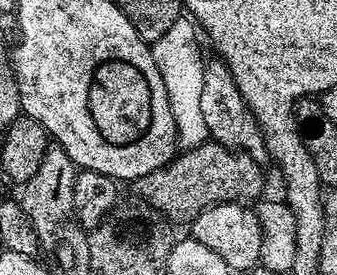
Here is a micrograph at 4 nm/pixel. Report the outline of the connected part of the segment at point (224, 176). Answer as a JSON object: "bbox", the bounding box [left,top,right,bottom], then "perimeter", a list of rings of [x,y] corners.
{"bbox":[130,140,264,224],"perimeter":[[[209,140],[193,150],[177,153],[167,166],[141,178],[131,179],[130,186],[139,201],[160,211],[169,223],[191,224],[203,210],[218,202],[259,199],[264,190],[264,169],[249,154]]]}

